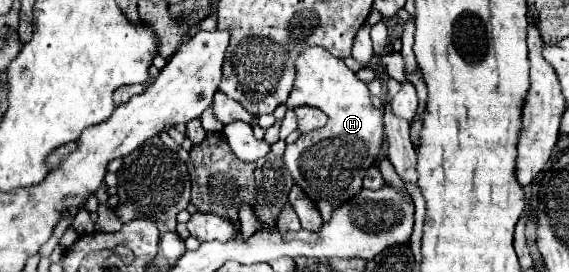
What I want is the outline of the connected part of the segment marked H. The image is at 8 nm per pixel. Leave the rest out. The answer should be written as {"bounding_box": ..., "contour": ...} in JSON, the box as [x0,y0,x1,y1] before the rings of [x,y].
{"bounding_box":[283,46,383,220],"contour":[[[309,46],[297,58],[297,78],[287,108],[303,104],[315,106],[329,116],[329,122],[321,130],[301,134],[297,142],[285,148],[283,160],[295,184],[299,184],[317,204],[323,220],[329,220],[333,208],[361,190],[361,180],[367,168],[381,156],[383,112],[373,108],[369,96],[367,84],[363,84],[343,60],[331,56],[325,48]]]}

